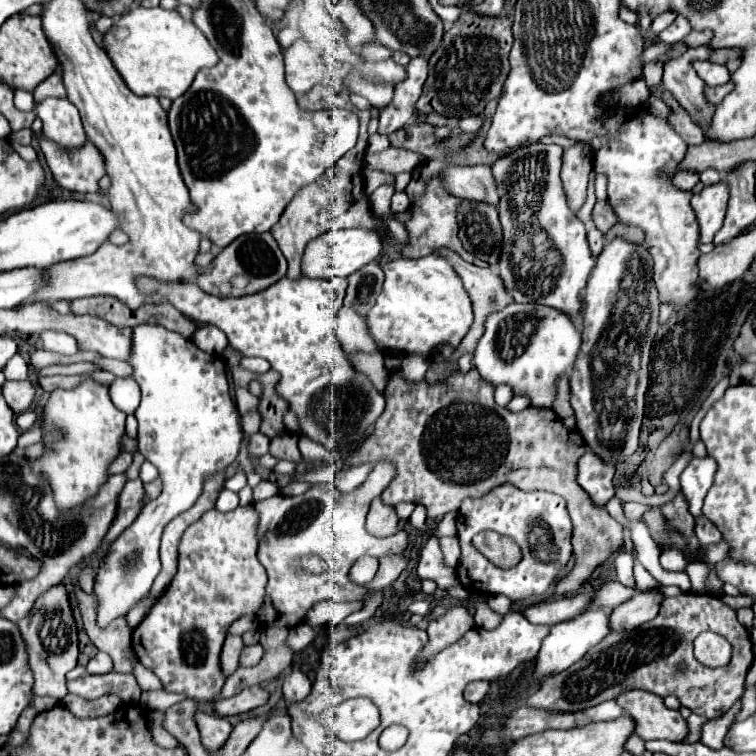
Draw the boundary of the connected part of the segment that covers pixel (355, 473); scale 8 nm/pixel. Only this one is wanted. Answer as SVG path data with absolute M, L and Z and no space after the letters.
M365 462L365 464L361 464L361 466L355 466L355 468L347 470L347 472L337 474L337 478L335 478L333 484L335 484L341 492L349 492L349 490L361 486L371 470L373 470L373 464L371 464L371 462Z

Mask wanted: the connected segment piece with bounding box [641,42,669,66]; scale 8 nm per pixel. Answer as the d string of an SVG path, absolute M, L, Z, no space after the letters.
M661 42L661 44L649 44L649 46L645 48L645 52L641 54L641 60L643 60L643 66L645 66L647 62L651 62L653 58L657 58L657 56L665 54L667 50L669 50L669 46L665 46L663 42Z

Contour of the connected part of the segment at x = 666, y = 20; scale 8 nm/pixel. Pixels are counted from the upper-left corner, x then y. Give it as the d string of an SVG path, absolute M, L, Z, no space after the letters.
M671 10L671 12L661 12L659 16L655 16L653 18L653 24L651 24L651 32L653 34L659 34L659 32L663 32L673 20L677 18L677 12L675 10Z

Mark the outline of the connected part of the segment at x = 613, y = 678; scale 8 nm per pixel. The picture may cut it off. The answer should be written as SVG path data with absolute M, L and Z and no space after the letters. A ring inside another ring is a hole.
M657 590L635 592L631 600L611 610L609 628L615 632L609 632L605 640L593 646L577 664L573 664L573 668L553 676L553 680L545 680L541 688L525 700L525 704L553 712L577 712L613 700L625 690L641 688L657 696L673 694L683 706L707 720L725 714L741 696L747 670L755 658L747 628L739 624L735 610L715 596L683 592L675 598L661 600L663 596ZM705 630L719 632L731 642L733 658L727 666L707 668L695 660L693 640ZM679 662L685 664L685 672L677 670Z

